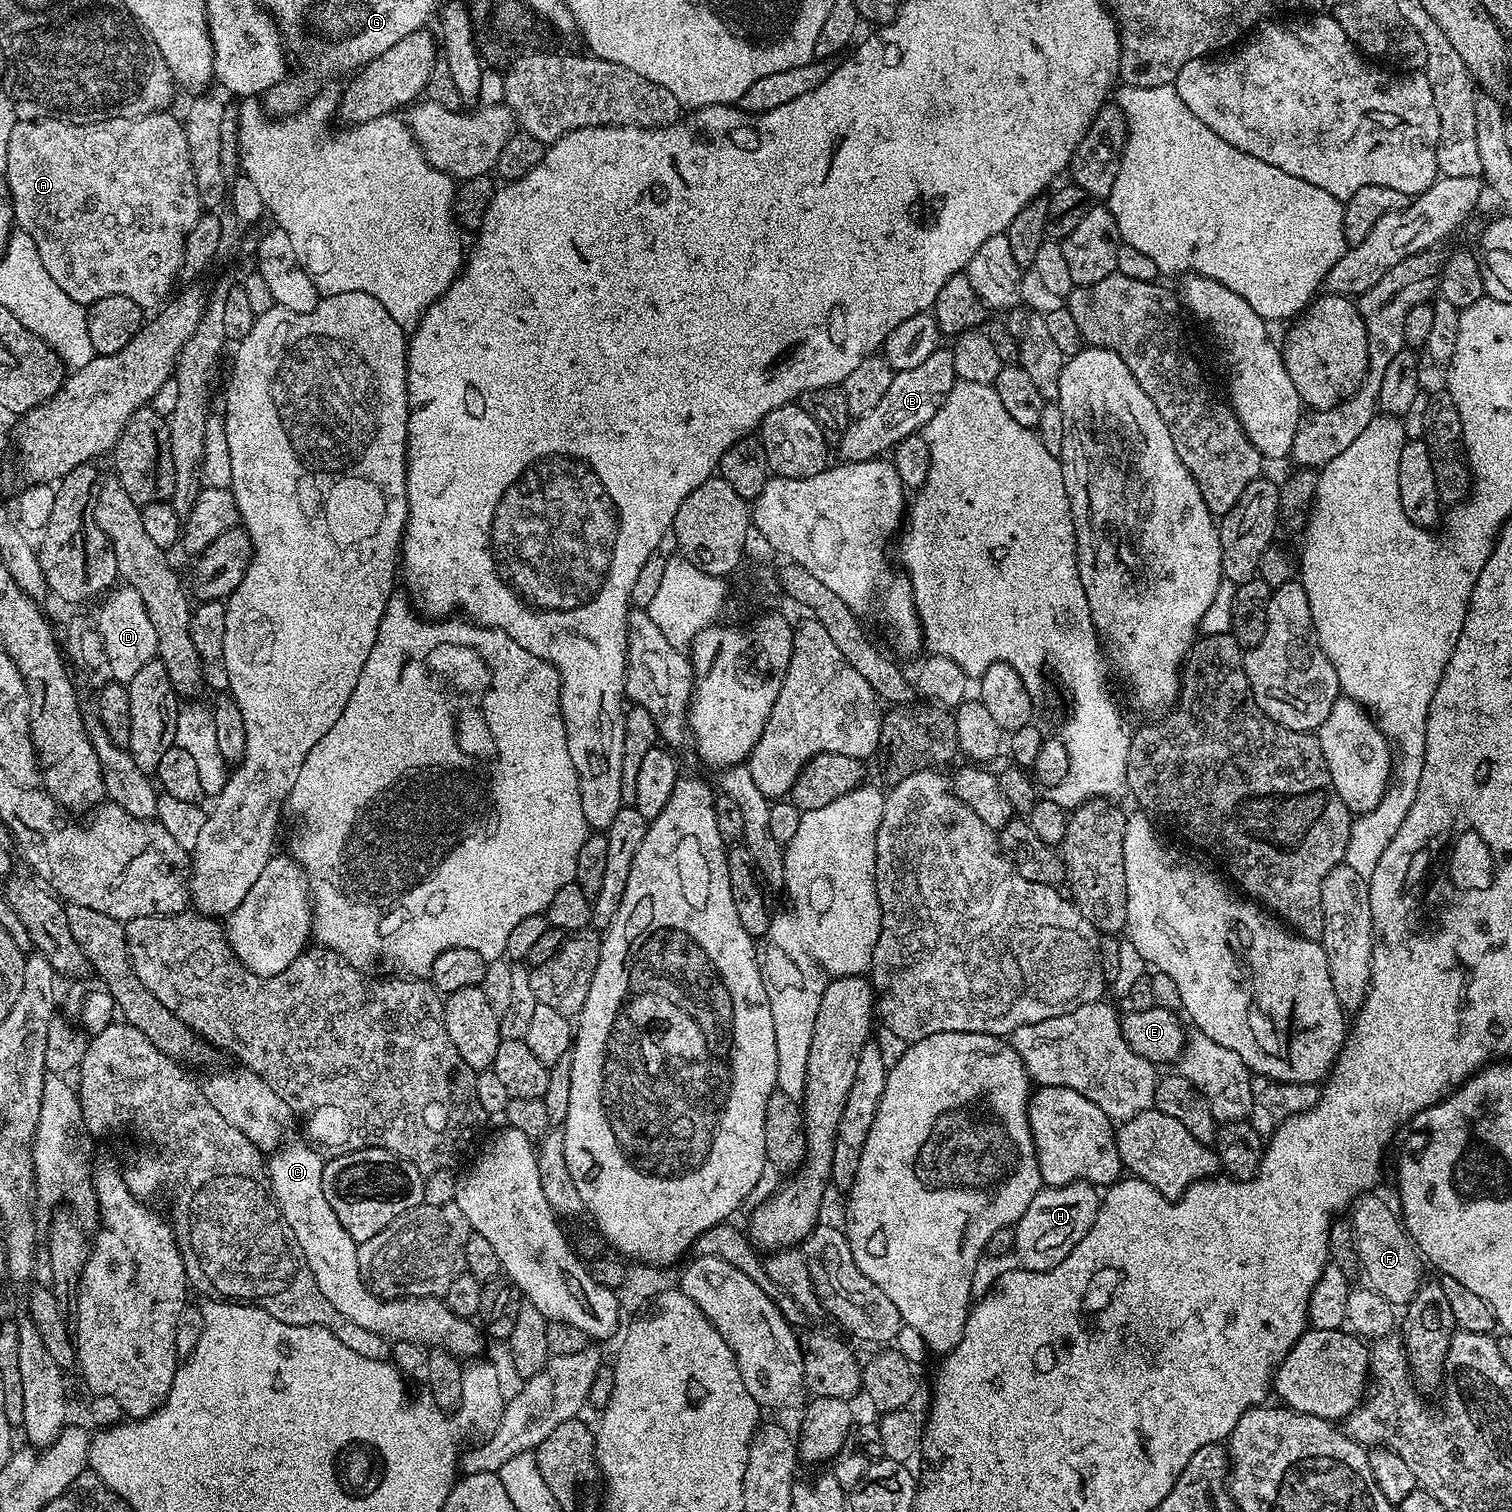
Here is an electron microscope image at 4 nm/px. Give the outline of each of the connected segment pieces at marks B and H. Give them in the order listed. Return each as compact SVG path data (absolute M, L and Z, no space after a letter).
M948 346L936 348L934 354L930 354L930 358L926 358L918 366L895 373L890 382L890 390L886 390L886 398L882 398L882 402L878 402L874 410L855 417L846 426L838 445L839 459L844 462L862 462L891 453L896 445L908 436L917 435L928 425L930 418L938 414L957 379L954 354Z
M1083 1182L1050 1188L1041 1187L1040 1192L1026 1206L1026 1212L1014 1226L1016 1247L1014 1255L1019 1267L1026 1272L1048 1272L1086 1238L1090 1226L1100 1209L1102 1196L1093 1185Z

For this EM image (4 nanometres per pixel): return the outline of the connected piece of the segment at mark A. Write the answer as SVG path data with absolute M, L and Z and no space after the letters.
M165 110L152 112L148 116L135 116L134 118L110 116L102 120L87 122L73 122L63 118L17 119L14 130L10 130L10 146L6 146L6 170L2 173L2 178L8 184L8 193L12 196L15 227L21 228L34 238L38 255L42 258L42 264L46 266L47 273L74 302L91 306L102 298L121 296L130 298L130 302L138 302L140 308L152 310L163 305L169 299L170 293L173 291L172 283L175 282L176 276L178 280L182 272L186 238L190 234L190 230L194 230L194 226L202 215L202 205L198 186L194 182L190 146L186 142L184 125L177 117L175 120L171 116L172 114L171 111Z

